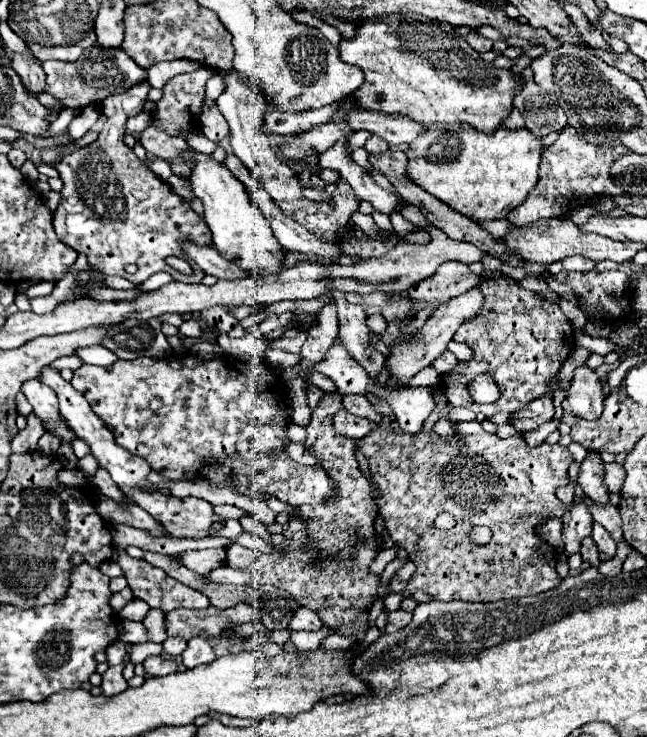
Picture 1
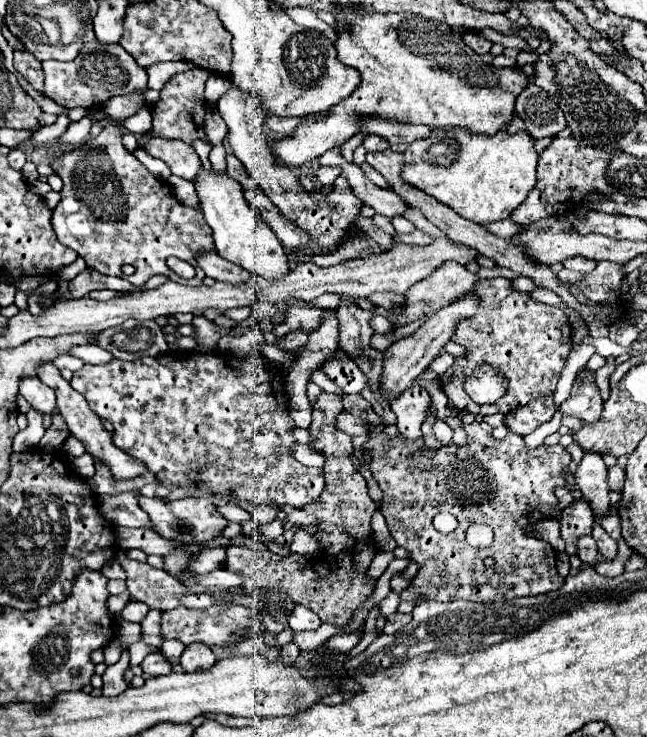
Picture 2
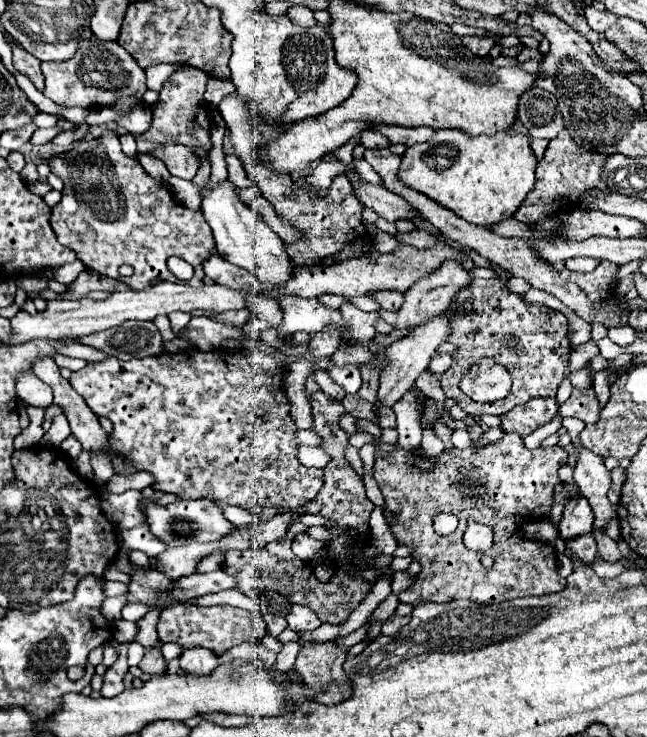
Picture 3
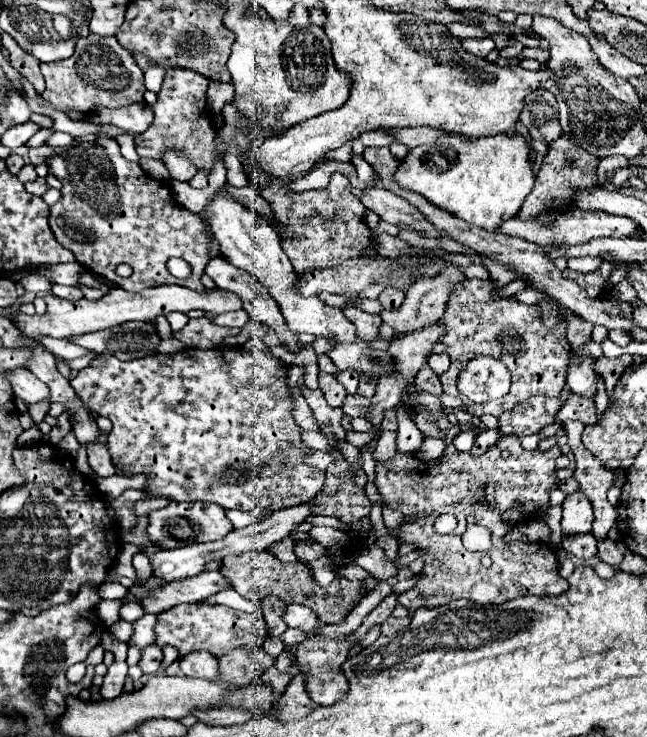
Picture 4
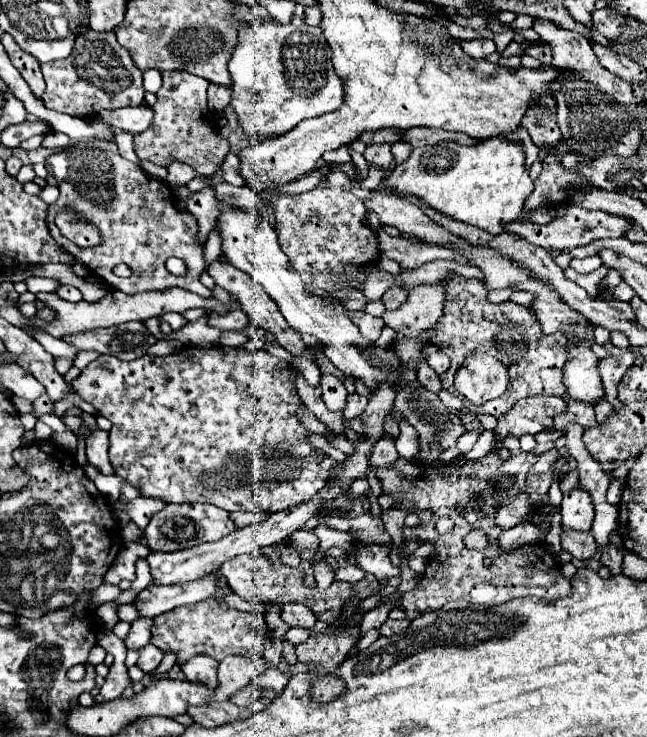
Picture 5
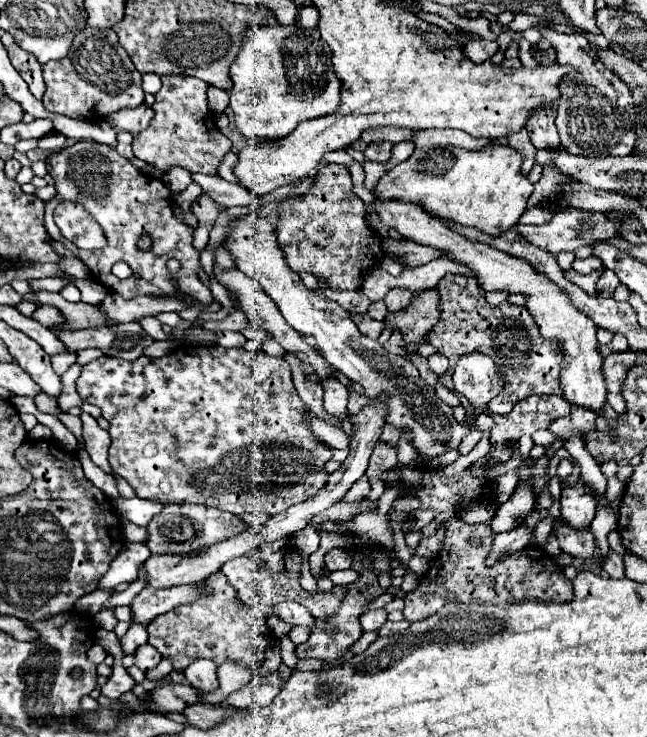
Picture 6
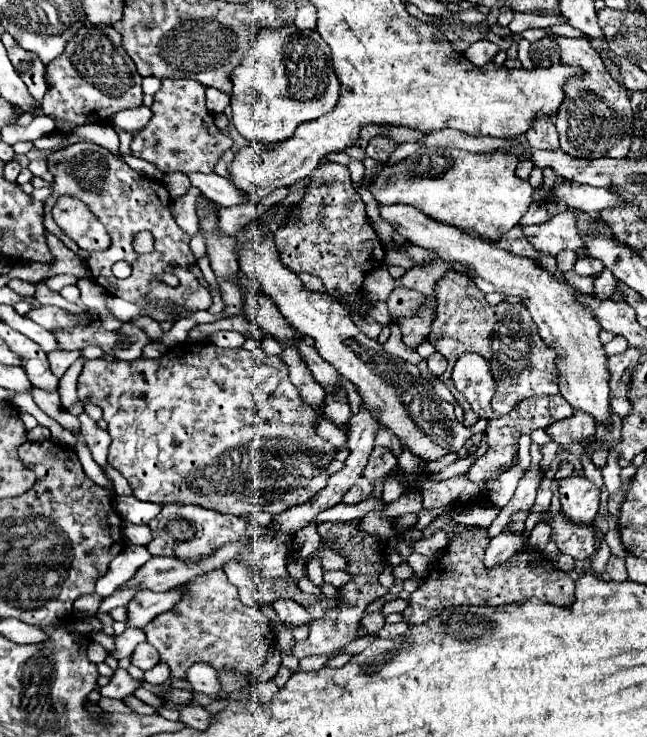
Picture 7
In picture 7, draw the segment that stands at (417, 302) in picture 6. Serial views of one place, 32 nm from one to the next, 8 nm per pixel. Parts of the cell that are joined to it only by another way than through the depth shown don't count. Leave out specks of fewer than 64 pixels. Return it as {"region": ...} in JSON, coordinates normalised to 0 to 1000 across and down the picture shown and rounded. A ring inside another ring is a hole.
{"region":[[[658,412],[649,415],[649,429],[640,429],[640,431],[624,431],[618,434],[618,448],[621,448],[621,464],[631,469],[631,472],[643,472],[649,464],[658,461],[658,456],[665,453],[665,442],[668,442],[668,434],[674,431],[674,426],[658,418]]]}

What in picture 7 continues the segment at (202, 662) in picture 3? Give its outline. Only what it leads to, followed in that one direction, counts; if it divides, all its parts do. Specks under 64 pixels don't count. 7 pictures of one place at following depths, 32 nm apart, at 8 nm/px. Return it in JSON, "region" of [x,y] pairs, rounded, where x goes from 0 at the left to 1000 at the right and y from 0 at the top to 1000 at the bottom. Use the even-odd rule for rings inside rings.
{"region":[[[300,901],[291,909],[291,925],[303,942],[318,942],[331,950],[352,950],[352,942],[343,936],[334,909],[325,901]]]}

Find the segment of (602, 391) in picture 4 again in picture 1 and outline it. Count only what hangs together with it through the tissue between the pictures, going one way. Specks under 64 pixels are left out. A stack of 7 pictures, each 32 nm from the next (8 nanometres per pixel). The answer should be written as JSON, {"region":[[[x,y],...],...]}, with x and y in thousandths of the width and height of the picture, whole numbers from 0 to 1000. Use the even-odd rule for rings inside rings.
{"region":[[[954,488],[949,494],[930,494],[921,501],[923,509],[926,510],[927,518],[932,525],[932,533],[934,533],[934,540],[937,540],[943,535],[943,528],[938,520],[940,516],[940,507],[947,502],[952,501],[957,494],[958,488]]]}

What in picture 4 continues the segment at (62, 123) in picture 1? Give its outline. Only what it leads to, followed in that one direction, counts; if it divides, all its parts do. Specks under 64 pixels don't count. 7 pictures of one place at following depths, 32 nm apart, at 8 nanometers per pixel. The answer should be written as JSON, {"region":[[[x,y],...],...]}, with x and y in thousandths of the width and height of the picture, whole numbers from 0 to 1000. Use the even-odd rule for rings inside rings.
{"region":[[[63,174],[49,187],[46,187],[40,197],[45,199],[59,199],[70,195],[74,186],[83,182],[85,176],[82,174]]]}

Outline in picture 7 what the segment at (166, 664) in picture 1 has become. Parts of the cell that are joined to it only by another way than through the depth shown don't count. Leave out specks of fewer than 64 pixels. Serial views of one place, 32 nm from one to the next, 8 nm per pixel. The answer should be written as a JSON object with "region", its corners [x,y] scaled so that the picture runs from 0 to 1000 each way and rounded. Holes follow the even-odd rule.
{"region":[[[219,871],[219,874],[213,874],[207,879],[207,885],[201,890],[201,898],[207,904],[213,904],[216,909],[232,909],[232,906],[238,906],[244,901],[244,893],[247,890],[244,890],[241,879],[235,879],[229,871]]]}

